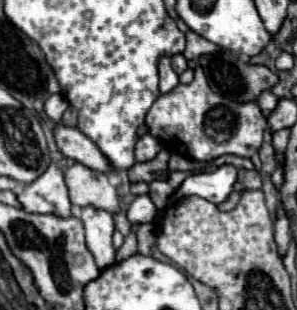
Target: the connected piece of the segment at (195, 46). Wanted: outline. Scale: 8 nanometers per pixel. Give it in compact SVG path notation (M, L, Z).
M187 30L187 48L183 52L183 56L187 60L197 60L201 54L213 54L217 50L221 50L221 48L215 46L213 42L205 40L203 36L197 36L193 30Z

